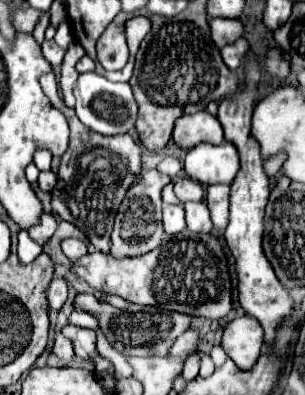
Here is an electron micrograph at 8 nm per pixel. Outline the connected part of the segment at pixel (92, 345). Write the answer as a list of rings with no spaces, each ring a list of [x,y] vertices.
[[[66,325],[62,329],[62,335],[72,341],[74,353],[76,353],[76,357],[80,361],[92,361],[98,371],[111,370],[115,372],[112,363],[96,351],[96,333],[92,329],[82,329],[82,327],[74,327],[74,325]]]

